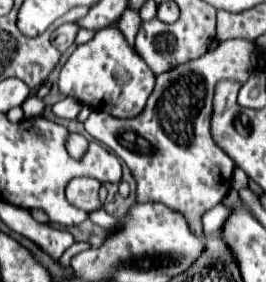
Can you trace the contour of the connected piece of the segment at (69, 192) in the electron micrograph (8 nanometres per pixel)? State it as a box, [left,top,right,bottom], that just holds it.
[65,177,103,213]

